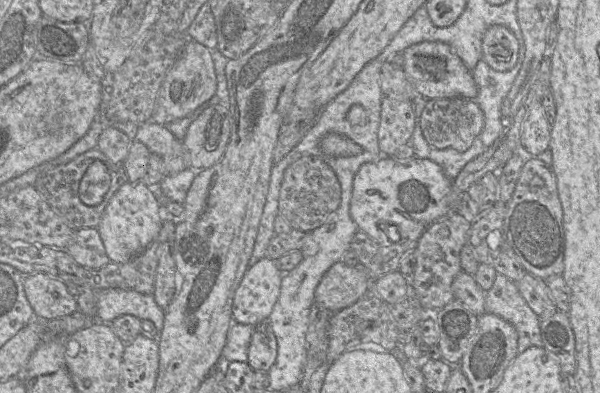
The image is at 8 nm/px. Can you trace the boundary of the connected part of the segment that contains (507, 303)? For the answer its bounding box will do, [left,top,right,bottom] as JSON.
[485,272,542,353]

